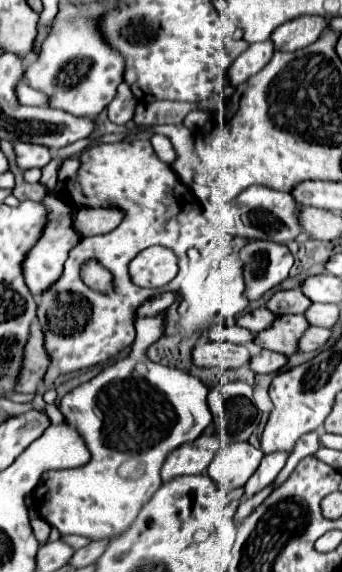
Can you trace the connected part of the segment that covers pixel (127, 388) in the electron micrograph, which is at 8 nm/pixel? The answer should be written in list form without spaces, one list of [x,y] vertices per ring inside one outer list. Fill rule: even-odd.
[[[157,312],[147,318],[135,320],[137,338],[131,346],[131,354],[117,360],[113,366],[101,370],[89,382],[77,386],[59,402],[63,420],[73,426],[85,440],[91,452],[91,462],[73,470],[49,470],[41,476],[39,486],[33,490],[33,506],[39,516],[59,530],[61,536],[79,534],[91,540],[111,538],[133,524],[141,504],[153,496],[159,484],[159,470],[167,454],[185,442],[195,440],[213,420],[207,406],[207,388],[199,380],[183,370],[153,364],[147,358],[147,348],[151,338],[161,338],[165,332],[165,312]]]

